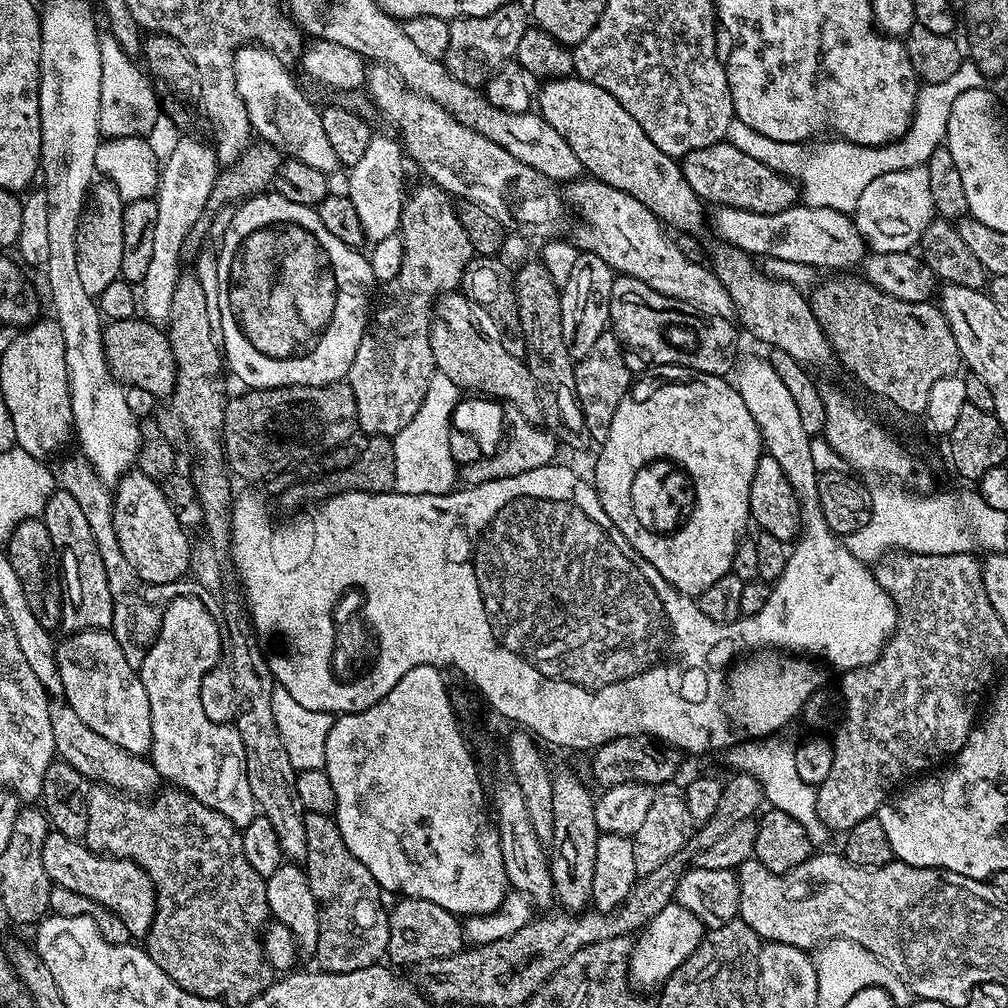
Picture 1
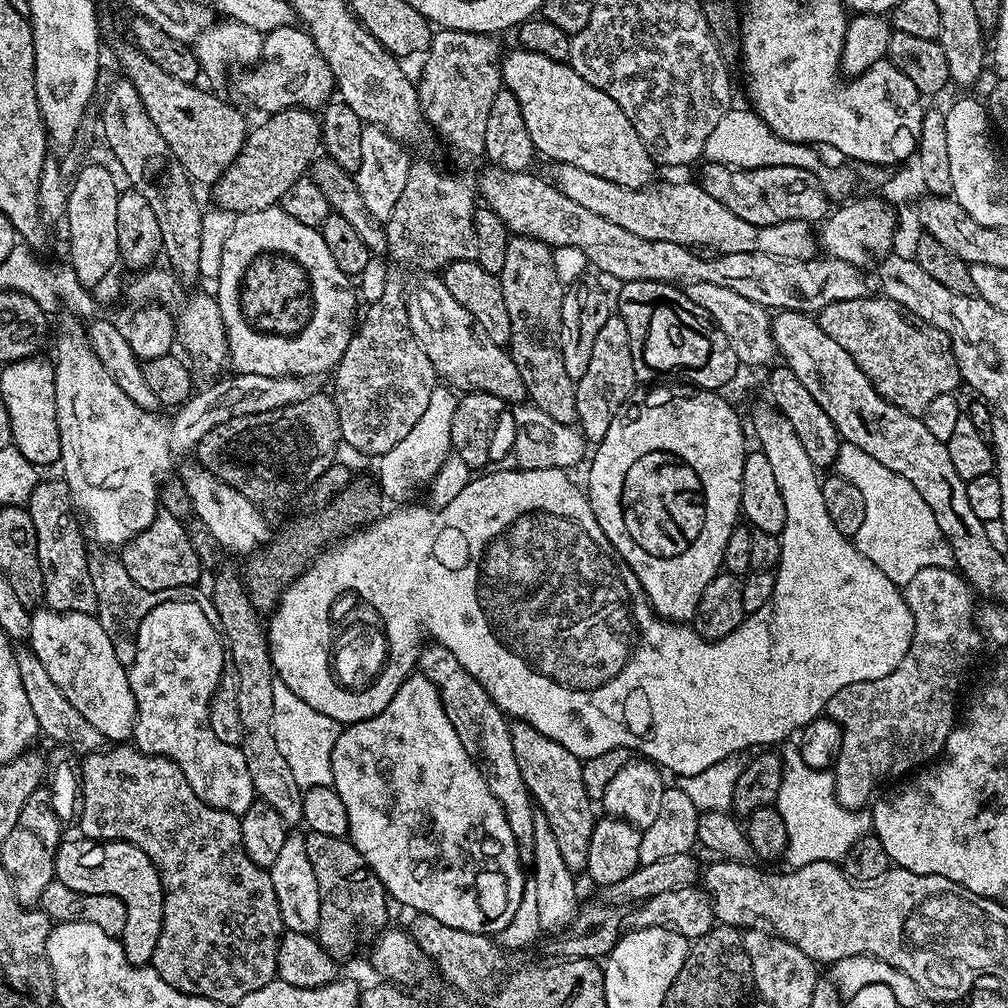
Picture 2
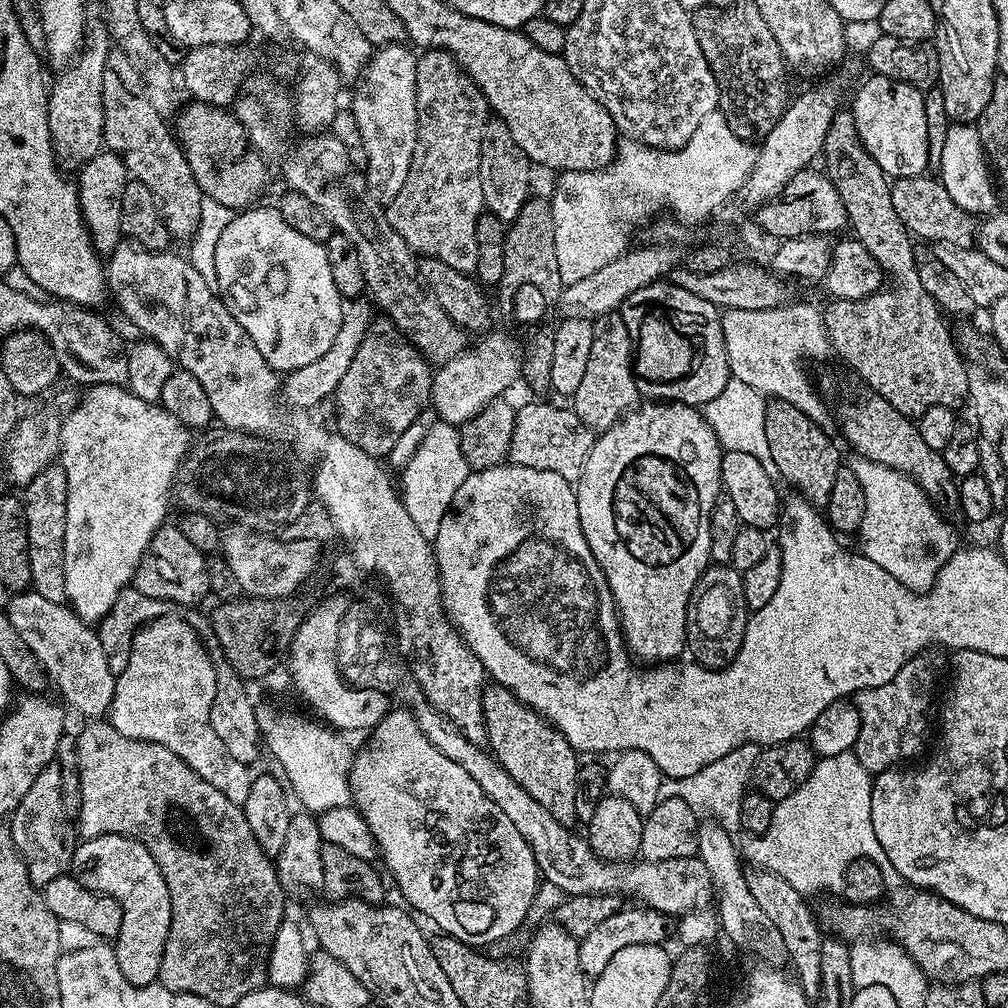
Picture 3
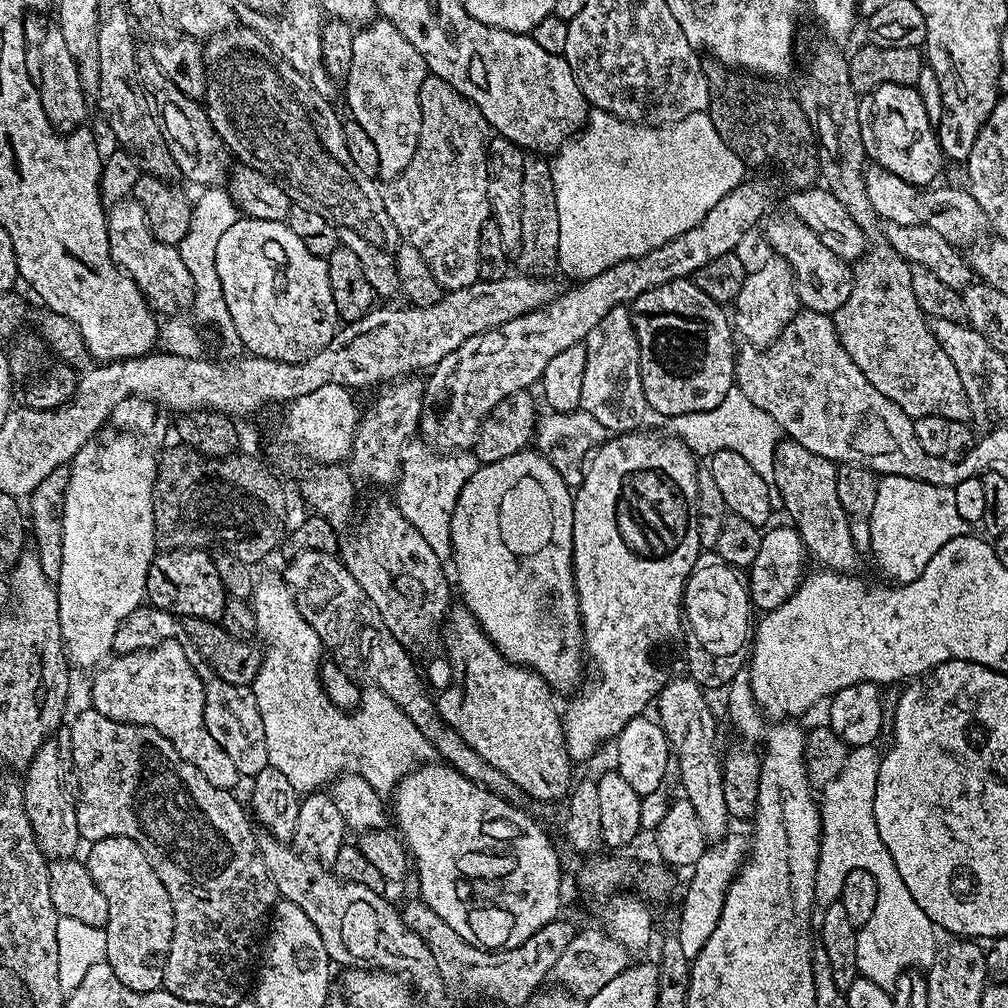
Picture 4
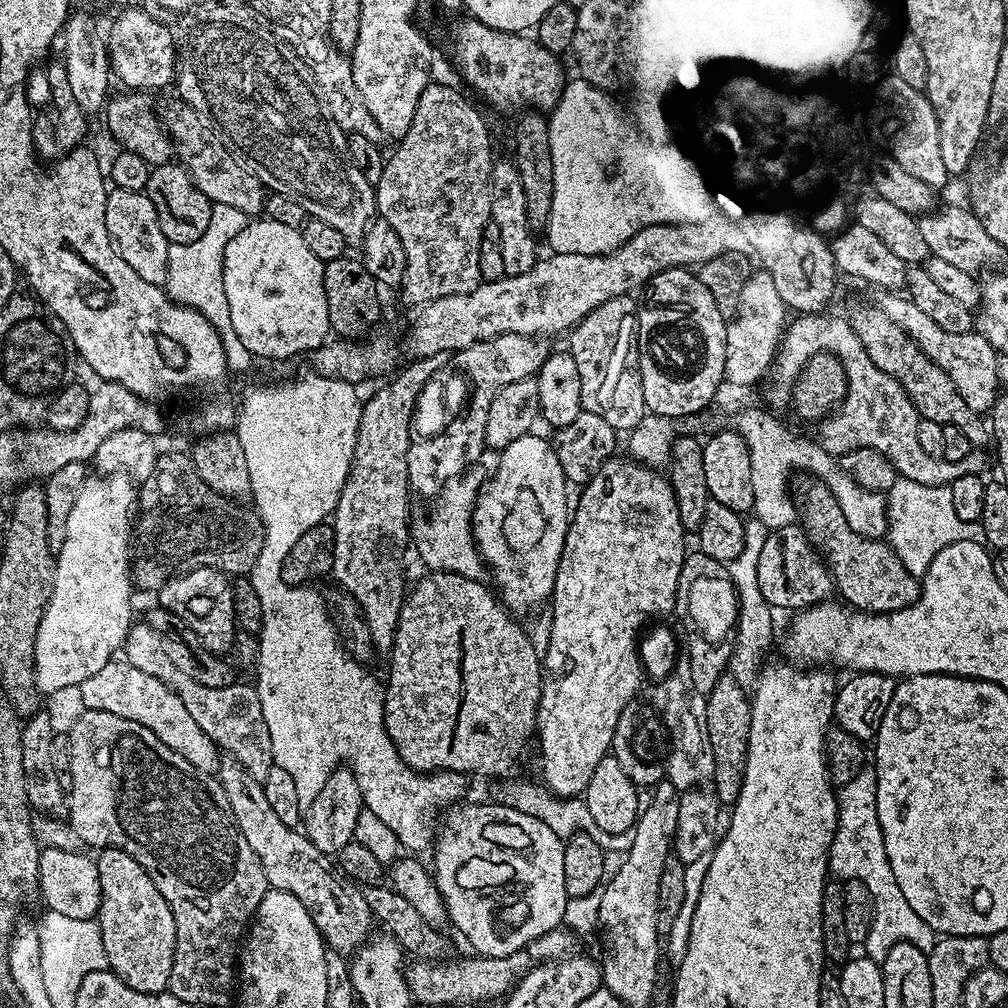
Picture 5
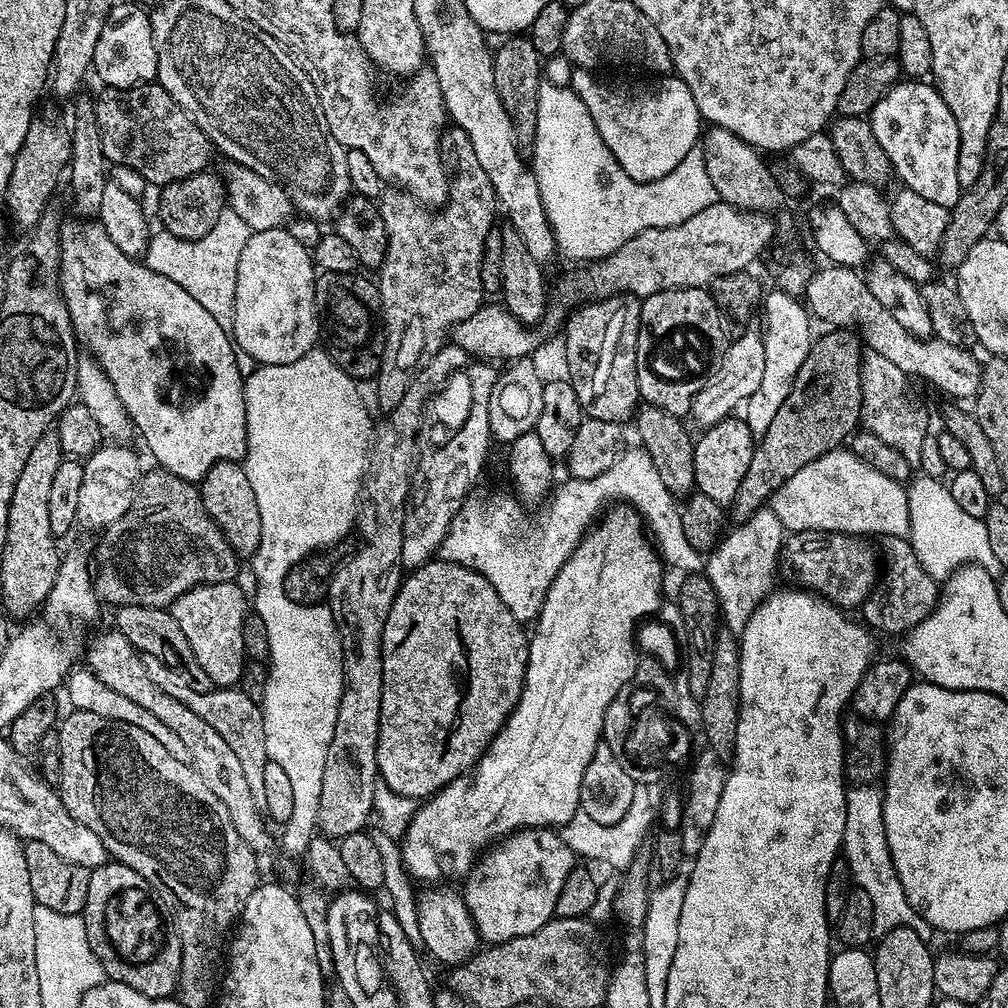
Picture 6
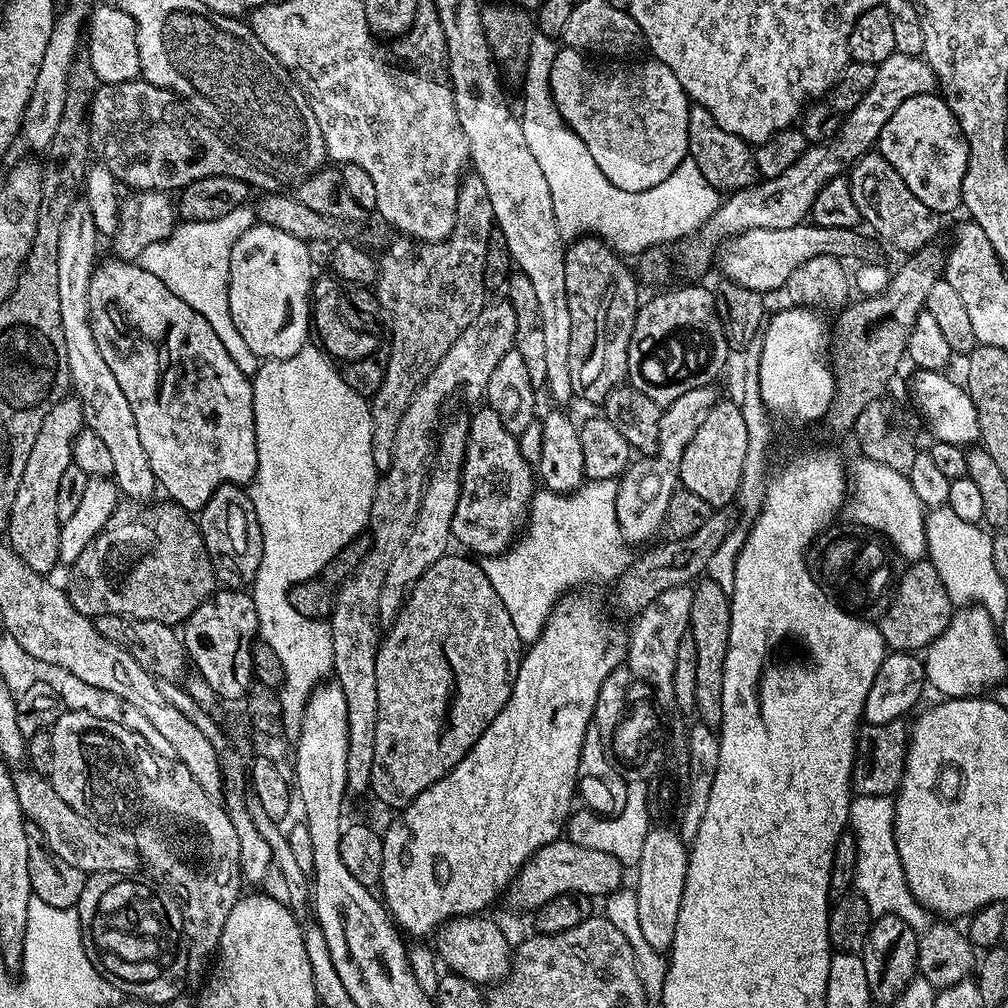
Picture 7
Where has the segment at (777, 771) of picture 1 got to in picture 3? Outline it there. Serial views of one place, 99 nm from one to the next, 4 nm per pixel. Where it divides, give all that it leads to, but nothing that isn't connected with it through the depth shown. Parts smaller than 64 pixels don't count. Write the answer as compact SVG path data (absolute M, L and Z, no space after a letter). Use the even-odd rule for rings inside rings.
M855 751L822 756L817 759L812 773L784 800L772 810L772 822L762 833L743 831L737 837L739 853L751 867L774 871L786 878L794 890L803 893L806 888L824 888L827 884L843 885L846 866L858 858L872 860L885 870L891 869L890 858L874 834L874 822L870 822L870 794L872 793L873 773L864 769Z

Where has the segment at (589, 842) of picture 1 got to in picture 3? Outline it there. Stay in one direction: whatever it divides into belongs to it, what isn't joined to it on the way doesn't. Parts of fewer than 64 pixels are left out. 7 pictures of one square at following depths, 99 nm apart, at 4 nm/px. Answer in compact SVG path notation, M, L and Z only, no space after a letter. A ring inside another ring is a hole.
M493 683L490 690L485 691L484 721L488 731L487 747L491 755L504 767L506 774L510 774L510 778L514 778L514 782L518 782L518 786L522 786L522 790L530 794L530 798L535 798L539 804L546 806L546 810L550 810L550 814L554 814L558 822L571 825L576 820L574 790L576 775L580 769L576 749L570 746L570 742L566 742L566 738L546 717L539 716L529 704L523 704L515 694L497 683Z

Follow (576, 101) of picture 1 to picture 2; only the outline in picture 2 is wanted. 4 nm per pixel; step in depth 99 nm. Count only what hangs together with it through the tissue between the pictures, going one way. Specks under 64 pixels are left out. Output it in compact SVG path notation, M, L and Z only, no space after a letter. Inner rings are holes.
M523 46L513 47L513 52L503 57L500 65L502 84L513 92L521 107L522 119L529 132L530 142L537 153L540 152L556 164L578 166L578 170L587 170L589 174L598 174L598 178L606 178L606 182L614 182L627 188L646 188L653 183L652 175L658 171L658 165L646 150L642 138L638 138L638 130L622 114L622 106L610 98L598 86L590 86L586 78L582 78L572 69L571 63L562 60L551 60L546 54L532 52Z

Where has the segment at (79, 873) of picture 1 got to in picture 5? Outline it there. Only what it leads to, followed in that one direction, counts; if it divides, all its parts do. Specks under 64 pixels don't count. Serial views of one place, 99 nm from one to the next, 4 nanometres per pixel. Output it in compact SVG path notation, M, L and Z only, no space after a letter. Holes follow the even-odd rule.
M120 848L103 849L95 857L98 878L102 886L102 898L98 923L102 934L102 946L106 950L108 968L126 986L139 992L162 992L170 982L170 966L176 949L174 914L158 894L158 886Z

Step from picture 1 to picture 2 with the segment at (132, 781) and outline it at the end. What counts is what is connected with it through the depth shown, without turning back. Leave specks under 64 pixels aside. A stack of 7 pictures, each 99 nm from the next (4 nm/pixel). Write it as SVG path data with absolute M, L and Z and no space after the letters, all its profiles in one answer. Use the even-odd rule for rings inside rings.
M20 646L15 651L18 672L22 674L22 686L25 687L26 698L34 710L34 718L38 718L41 733L45 737L48 735L53 740L53 745L71 748L76 754L101 751L106 744L102 733L94 730L94 726L90 726L90 722L86 722L86 718L82 718L82 714L78 714L78 710L74 710L74 706L70 706L70 698L66 698L66 694L62 694L62 690L58 690L54 678L50 678L50 674L46 674L46 666L42 666L42 662L38 662L32 649L28 646Z

